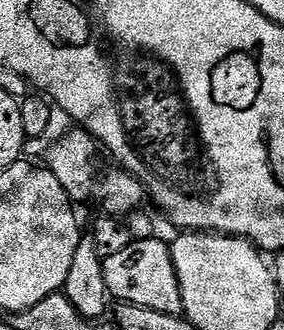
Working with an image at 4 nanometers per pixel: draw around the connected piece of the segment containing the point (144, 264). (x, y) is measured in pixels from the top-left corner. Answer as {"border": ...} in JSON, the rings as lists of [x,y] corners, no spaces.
{"border":[[[157,236],[135,239],[124,251],[105,258],[102,263],[104,279],[111,298],[128,305],[152,307],[152,311],[182,313],[180,283],[176,279],[176,267],[172,263],[170,245],[158,241]]]}

